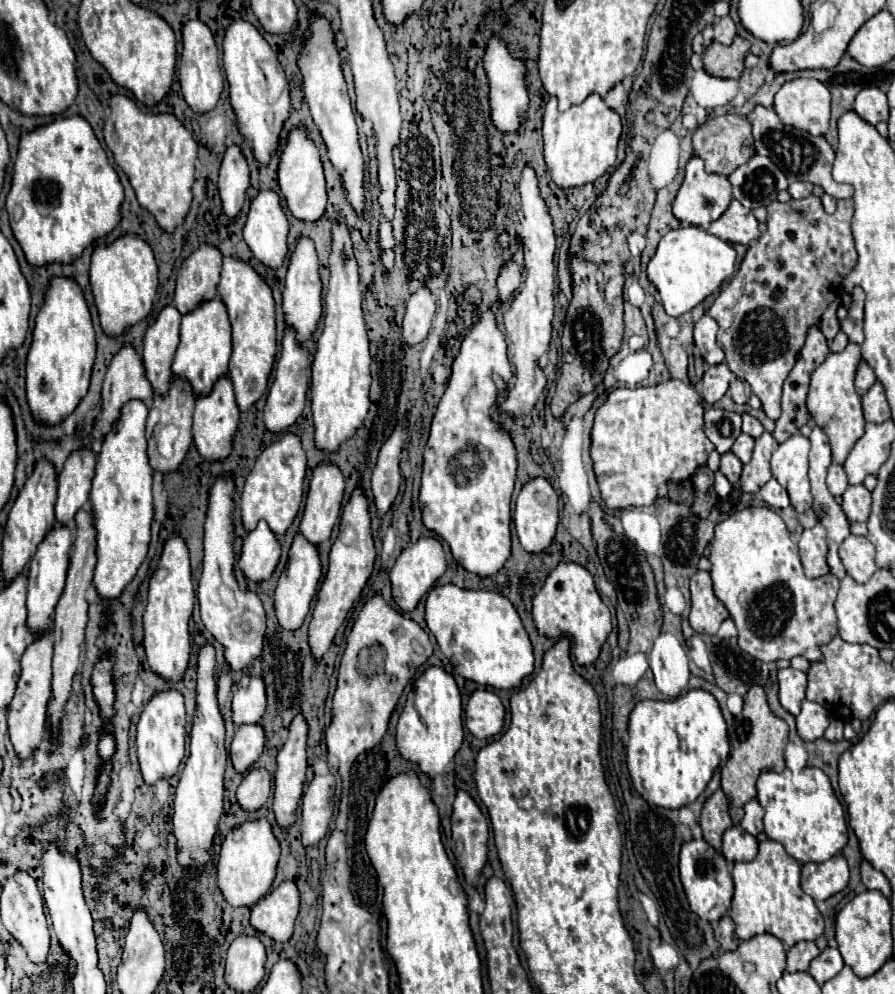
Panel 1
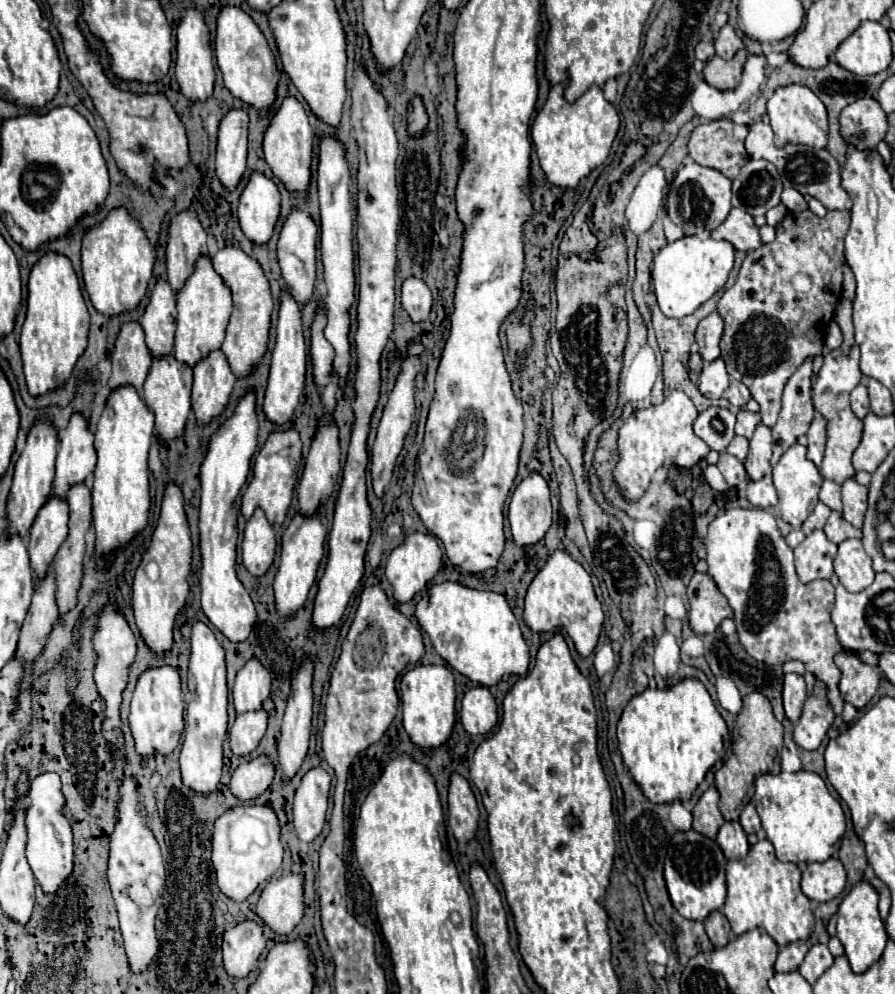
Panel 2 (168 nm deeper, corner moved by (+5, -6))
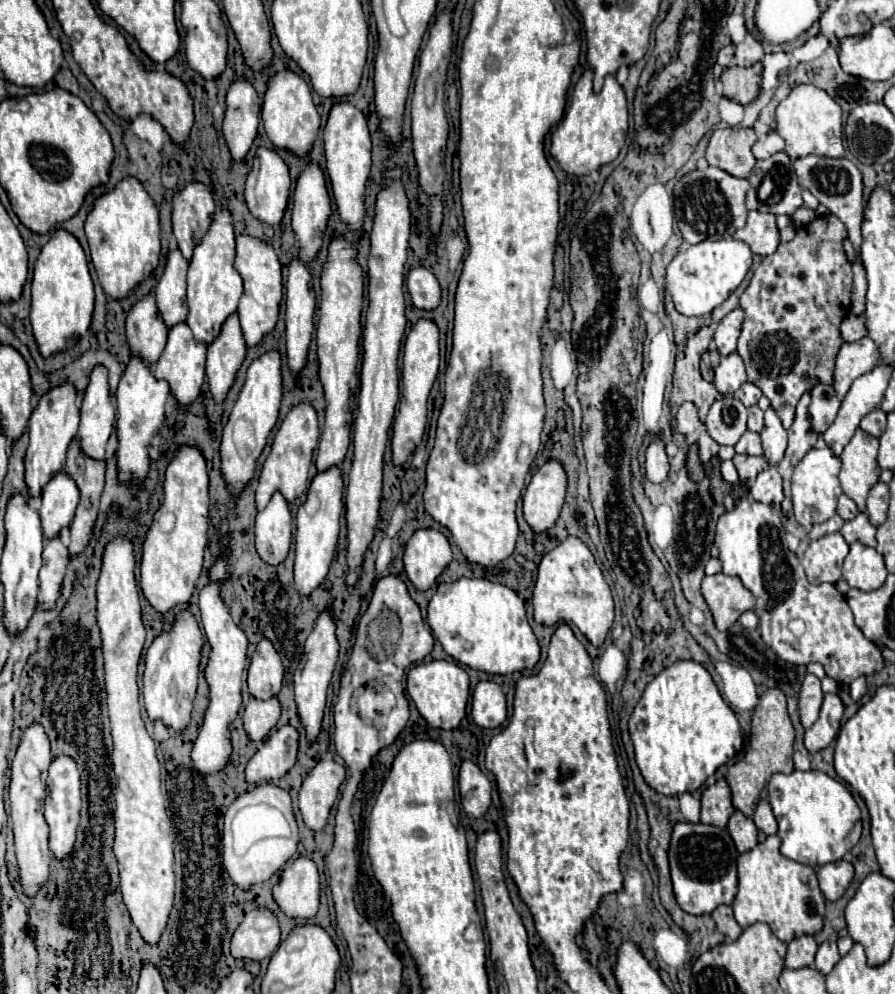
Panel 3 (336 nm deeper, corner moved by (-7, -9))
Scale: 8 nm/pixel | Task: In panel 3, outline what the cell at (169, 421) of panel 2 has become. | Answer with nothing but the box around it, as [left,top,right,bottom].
[153,324,207,408]

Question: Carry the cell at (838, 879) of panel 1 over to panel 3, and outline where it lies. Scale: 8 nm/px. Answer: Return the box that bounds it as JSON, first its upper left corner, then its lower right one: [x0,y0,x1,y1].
[817,860,853,902]

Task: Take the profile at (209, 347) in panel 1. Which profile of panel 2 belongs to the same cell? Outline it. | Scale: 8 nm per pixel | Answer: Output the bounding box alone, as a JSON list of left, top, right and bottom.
[175,255,231,367]

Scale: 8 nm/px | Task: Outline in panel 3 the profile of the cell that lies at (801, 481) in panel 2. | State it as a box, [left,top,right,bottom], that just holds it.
[791,448,841,530]

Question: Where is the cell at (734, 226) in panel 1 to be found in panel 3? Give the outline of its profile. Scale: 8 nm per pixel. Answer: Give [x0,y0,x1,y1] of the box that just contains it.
[733,212,779,256]

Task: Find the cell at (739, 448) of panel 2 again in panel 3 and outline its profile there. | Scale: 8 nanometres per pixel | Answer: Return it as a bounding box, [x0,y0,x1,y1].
[735,430,763,456]

